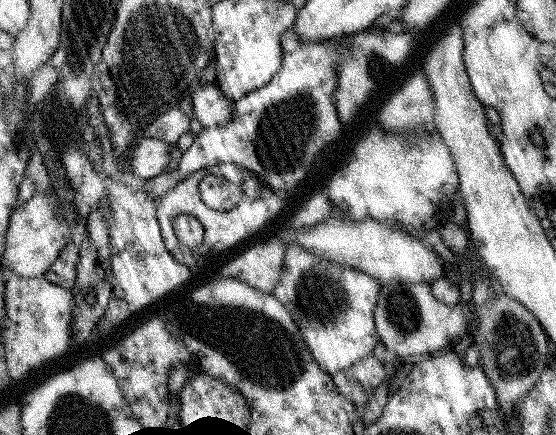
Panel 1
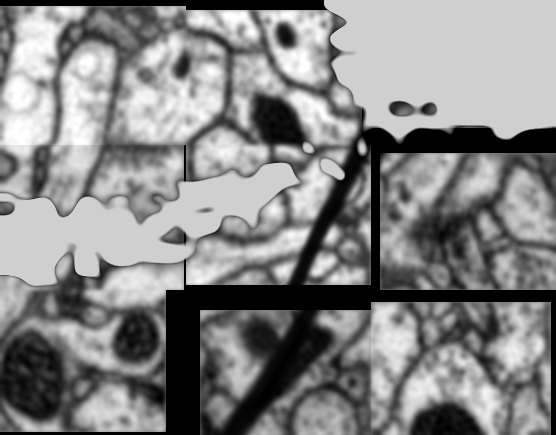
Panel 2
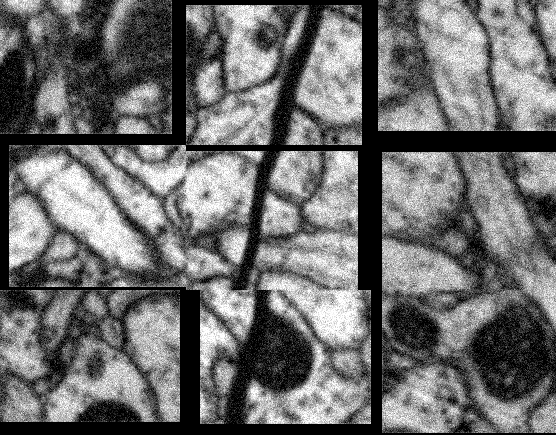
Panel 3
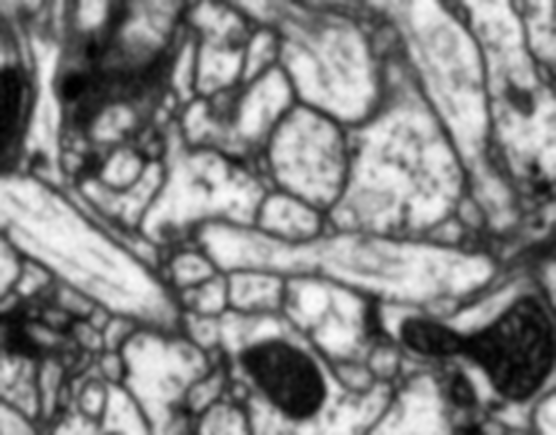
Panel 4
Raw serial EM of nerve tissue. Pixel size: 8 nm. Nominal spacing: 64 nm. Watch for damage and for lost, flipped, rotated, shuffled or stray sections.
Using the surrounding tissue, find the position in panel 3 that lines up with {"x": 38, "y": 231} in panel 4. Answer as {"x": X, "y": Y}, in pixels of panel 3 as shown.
{"x": 66, "y": 203}

